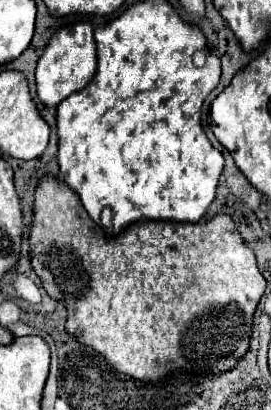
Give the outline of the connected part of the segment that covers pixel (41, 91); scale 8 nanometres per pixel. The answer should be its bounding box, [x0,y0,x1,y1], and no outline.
[36,23,96,107]

